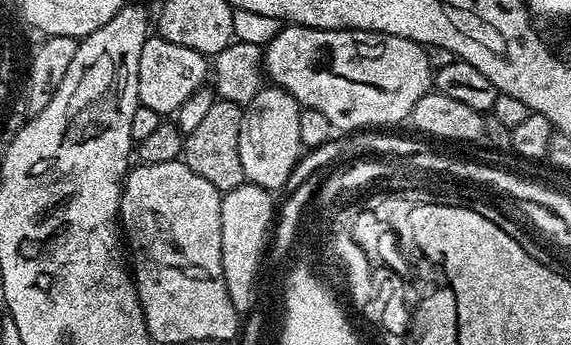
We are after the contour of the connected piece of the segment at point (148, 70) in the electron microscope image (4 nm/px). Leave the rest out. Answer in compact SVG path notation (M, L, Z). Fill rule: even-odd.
M156 36L145 39L143 52L139 52L139 88L137 101L162 116L176 115L177 110L196 90L206 85L211 74L211 62L195 48L183 48L183 44L171 44Z

